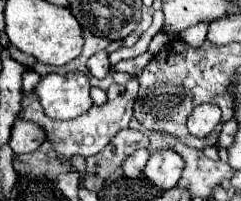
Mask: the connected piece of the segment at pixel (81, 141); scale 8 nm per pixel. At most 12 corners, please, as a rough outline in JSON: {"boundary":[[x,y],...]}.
{"boundary":[[137,81],[71,121],[47,119],[33,93],[19,117],[39,123],[59,157],[99,153],[133,119]]}

